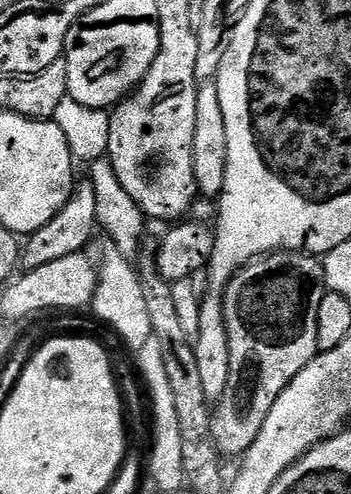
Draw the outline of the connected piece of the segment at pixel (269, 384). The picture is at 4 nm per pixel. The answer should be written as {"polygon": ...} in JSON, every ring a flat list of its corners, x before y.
{"polygon":[[282,250,265,254,264,257,249,262,232,277,232,281,229,282,228,288,224,292,224,319,226,320,228,343,230,344,230,380,226,384,226,392,218,399,212,410,212,431,214,432,216,449,220,451,221,455,236,454,235,456,243,456,248,451,250,444,254,444,254,440,258,440,258,432,262,432,262,424,266,420,266,416,270,416,270,408,274,408,274,400,278,400,278,396,288,387,290,380,294,380,294,376,298,376,298,372,302,372,302,368,306,368,306,364,310,364,310,360,316,357,320,350,318,344,318,308,322,304,325,293,323,261,319,257,299,250]]}

